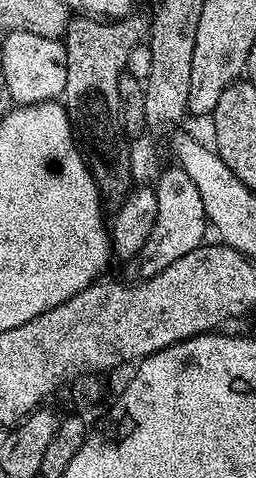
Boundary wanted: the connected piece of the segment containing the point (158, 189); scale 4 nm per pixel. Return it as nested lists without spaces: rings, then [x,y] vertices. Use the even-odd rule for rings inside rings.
[[[173,166],[167,172],[160,173],[158,184],[155,183],[153,189],[156,194],[156,222],[152,226],[152,234],[148,234],[148,242],[144,242],[144,250],[140,250],[140,254],[132,261],[132,268],[138,275],[135,277],[139,281],[160,274],[160,270],[172,266],[176,258],[184,258],[184,254],[201,248],[208,233],[203,199],[184,169]]]

